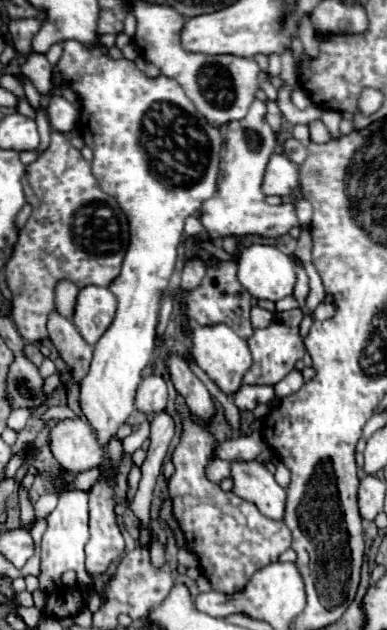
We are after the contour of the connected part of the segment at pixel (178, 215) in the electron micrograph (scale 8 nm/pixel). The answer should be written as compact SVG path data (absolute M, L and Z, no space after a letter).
M66 40L64 54L56 64L56 84L70 86L82 98L78 130L82 132L86 146L94 152L92 172L100 182L100 188L118 200L130 224L130 246L122 262L122 272L108 286L118 298L118 312L112 326L94 346L90 372L80 384L82 414L92 426L98 444L106 446L134 410L134 396L142 380L142 370L150 364L156 346L160 294L168 288L176 264L176 248L184 234L184 222L216 192L222 134L208 124L174 78L164 74L150 78L142 74L132 60L112 60L98 46Z

